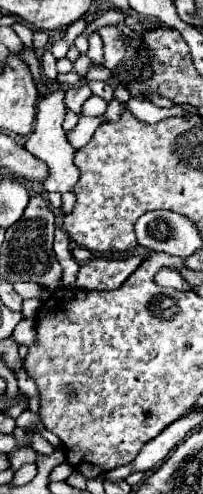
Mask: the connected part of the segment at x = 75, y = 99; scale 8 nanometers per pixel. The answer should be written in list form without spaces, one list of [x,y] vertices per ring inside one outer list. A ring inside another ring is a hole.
[[[87,85],[79,88],[70,89],[66,91],[64,102],[68,109],[76,112],[76,114],[82,114],[82,104],[92,95],[92,91]]]

